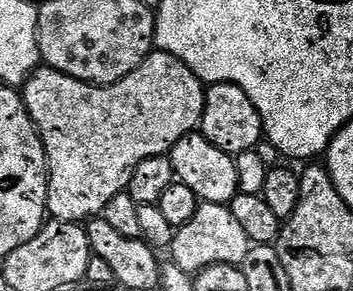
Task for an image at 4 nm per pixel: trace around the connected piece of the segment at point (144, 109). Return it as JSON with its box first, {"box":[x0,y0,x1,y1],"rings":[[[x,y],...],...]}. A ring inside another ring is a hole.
{"box":[21,49,207,224],"rings":[[[156,49],[151,53],[136,70],[129,72],[129,76],[125,76],[120,82],[114,82],[111,86],[90,86],[88,82],[73,80],[73,76],[65,76],[61,72],[50,68],[40,68],[24,82],[21,93],[25,108],[39,130],[39,139],[43,142],[45,156],[47,157],[48,215],[57,222],[77,222],[80,224],[86,223],[92,218],[100,217],[105,204],[109,204],[109,200],[113,200],[113,196],[126,191],[127,185],[133,180],[133,172],[137,168],[137,164],[141,164],[141,160],[149,160],[149,156],[170,155],[171,150],[177,144],[177,140],[196,133],[200,129],[203,120],[203,109],[205,108],[205,96],[207,95],[204,82],[188,66],[160,49]]]}

